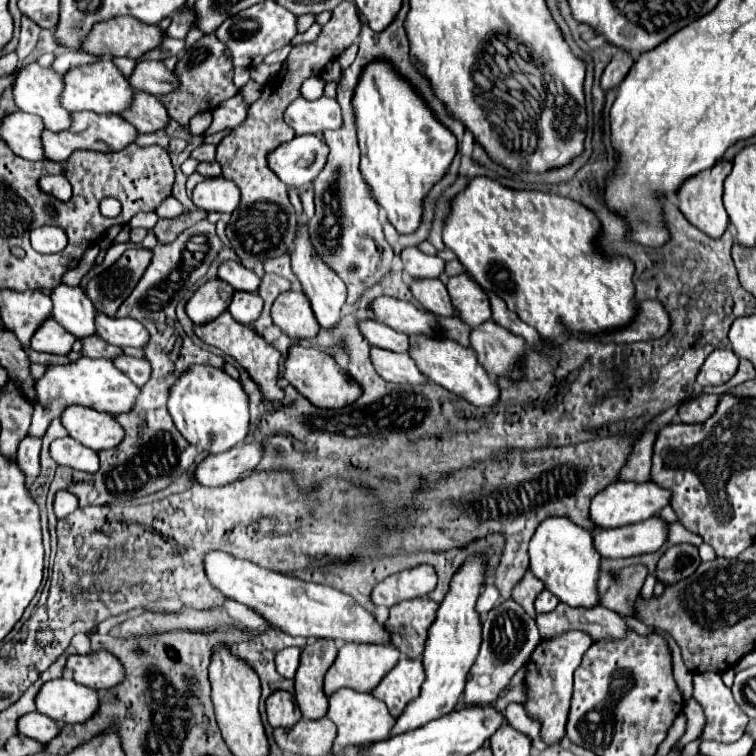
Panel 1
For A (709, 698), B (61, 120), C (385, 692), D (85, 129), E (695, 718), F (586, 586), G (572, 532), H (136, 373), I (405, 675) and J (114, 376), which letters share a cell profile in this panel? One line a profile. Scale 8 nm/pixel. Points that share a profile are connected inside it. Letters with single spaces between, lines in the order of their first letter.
A
B
C I
D
E
F G
H
J

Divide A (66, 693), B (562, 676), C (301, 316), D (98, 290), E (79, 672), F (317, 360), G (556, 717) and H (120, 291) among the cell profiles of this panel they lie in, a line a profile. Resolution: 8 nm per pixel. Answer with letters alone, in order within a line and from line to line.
A
B G
C
D H
E
F

